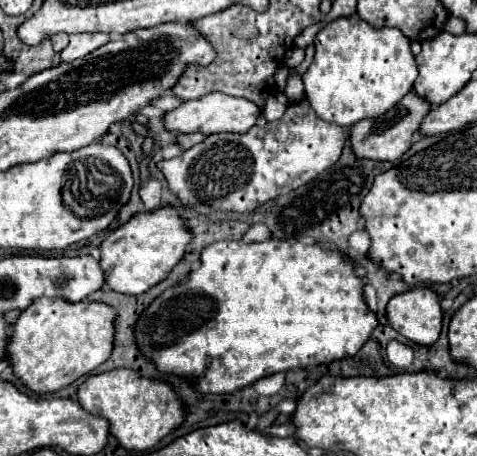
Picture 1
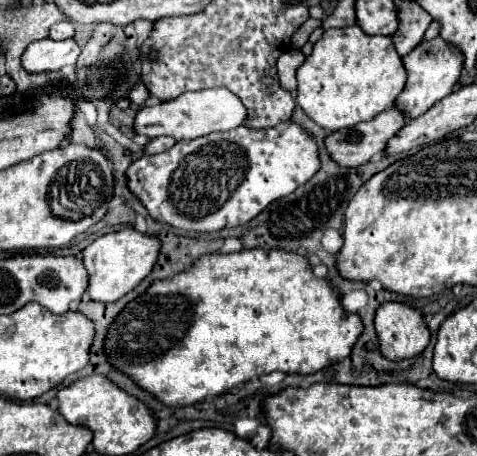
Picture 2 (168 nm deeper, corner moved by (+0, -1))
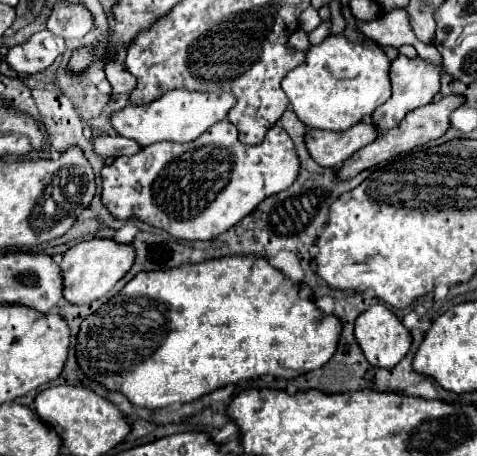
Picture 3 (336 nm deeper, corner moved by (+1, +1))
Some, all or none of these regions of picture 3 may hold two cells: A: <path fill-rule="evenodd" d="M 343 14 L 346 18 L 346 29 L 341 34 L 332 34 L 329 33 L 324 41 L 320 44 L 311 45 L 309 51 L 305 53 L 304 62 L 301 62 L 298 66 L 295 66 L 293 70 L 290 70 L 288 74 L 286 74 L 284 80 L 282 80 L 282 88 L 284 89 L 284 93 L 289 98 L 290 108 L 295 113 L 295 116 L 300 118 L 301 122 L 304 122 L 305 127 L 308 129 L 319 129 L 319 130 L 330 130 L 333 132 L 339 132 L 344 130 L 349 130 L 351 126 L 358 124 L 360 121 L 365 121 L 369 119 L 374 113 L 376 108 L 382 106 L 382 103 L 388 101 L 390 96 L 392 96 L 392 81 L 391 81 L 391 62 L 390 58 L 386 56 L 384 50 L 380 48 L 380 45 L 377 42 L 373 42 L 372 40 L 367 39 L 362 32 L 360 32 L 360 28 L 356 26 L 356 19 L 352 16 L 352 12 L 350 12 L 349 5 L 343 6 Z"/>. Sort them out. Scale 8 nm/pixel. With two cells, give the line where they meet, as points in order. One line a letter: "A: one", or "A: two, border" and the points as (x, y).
A: one

